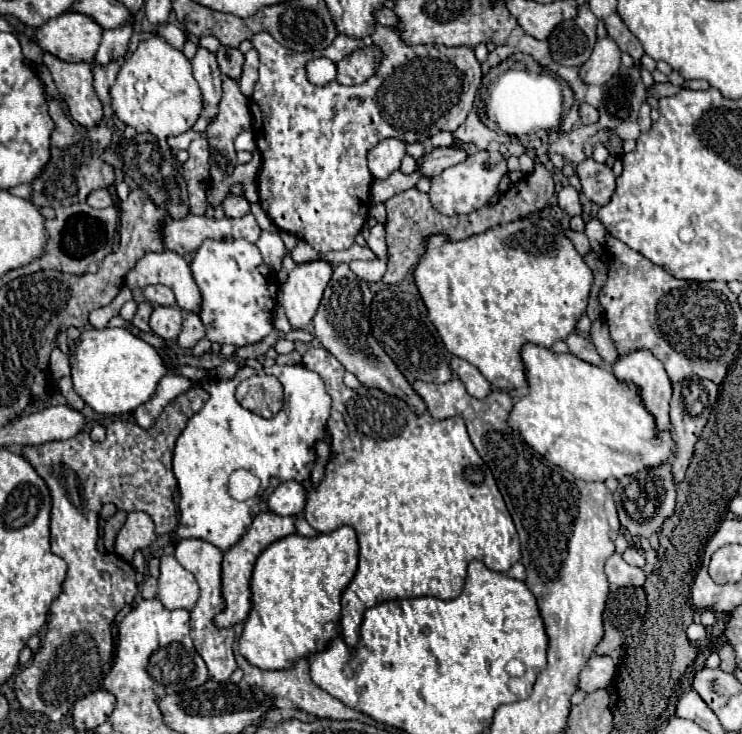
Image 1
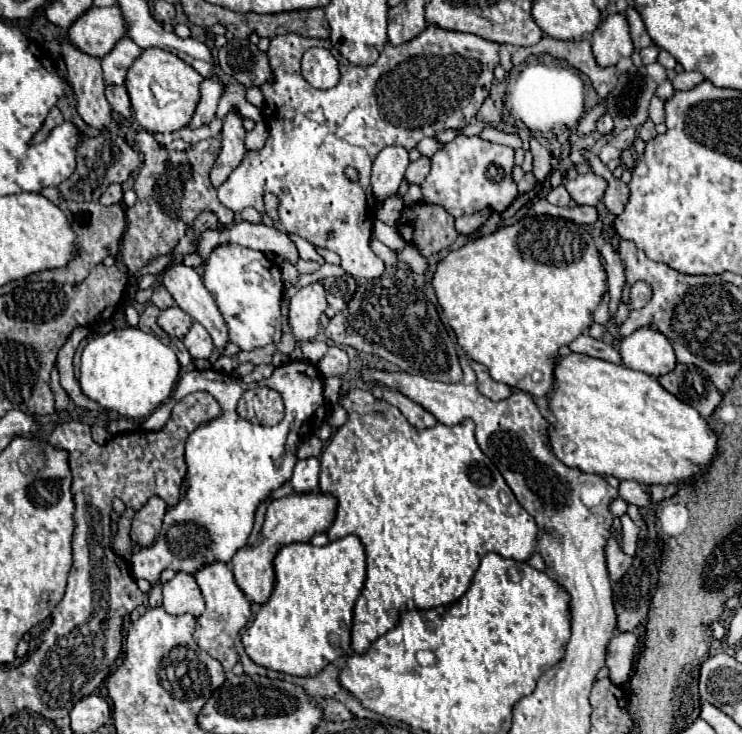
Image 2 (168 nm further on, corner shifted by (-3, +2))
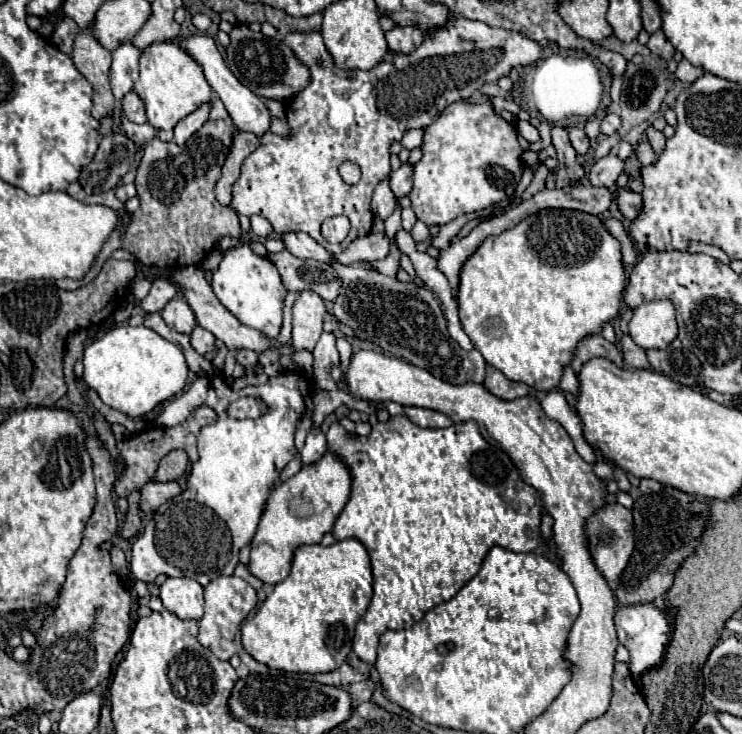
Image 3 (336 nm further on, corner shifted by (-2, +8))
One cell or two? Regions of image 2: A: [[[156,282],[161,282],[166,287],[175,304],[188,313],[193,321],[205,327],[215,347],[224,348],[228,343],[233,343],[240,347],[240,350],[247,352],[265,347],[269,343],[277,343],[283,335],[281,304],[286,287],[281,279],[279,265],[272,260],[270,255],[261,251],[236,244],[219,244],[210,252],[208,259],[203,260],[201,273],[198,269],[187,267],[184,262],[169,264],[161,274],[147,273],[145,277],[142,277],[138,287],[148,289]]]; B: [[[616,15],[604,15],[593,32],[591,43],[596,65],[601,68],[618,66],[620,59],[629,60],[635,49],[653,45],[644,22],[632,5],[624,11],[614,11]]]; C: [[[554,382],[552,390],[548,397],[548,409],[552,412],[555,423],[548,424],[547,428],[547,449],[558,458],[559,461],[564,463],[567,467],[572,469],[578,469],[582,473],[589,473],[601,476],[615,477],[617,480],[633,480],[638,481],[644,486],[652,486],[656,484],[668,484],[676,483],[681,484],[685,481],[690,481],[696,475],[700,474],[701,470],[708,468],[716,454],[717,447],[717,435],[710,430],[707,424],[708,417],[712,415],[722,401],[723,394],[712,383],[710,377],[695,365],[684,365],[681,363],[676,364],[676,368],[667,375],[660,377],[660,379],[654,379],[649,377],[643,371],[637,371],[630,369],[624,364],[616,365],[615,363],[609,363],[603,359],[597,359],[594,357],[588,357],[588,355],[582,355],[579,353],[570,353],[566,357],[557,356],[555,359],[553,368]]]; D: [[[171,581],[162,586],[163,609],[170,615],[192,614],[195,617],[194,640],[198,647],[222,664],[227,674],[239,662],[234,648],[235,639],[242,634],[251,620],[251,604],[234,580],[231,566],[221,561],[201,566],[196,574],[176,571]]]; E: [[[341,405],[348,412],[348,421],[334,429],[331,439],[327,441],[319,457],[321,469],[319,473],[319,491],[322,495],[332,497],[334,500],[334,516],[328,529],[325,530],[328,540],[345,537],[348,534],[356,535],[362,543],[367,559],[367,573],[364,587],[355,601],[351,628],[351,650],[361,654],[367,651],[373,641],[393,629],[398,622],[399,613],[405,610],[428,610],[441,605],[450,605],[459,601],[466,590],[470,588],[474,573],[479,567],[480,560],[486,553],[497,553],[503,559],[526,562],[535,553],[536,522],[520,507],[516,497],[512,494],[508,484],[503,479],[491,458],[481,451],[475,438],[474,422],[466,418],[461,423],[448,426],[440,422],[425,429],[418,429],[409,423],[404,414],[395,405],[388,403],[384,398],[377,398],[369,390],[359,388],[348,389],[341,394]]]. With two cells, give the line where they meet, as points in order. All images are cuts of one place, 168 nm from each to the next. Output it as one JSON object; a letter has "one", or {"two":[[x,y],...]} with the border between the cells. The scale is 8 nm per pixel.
{"A":{"two":[[201,273],[200,277],[203,285],[211,295],[225,323],[229,342]]},"B":{"two":[[622,11],[621,13],[628,26],[631,43],[635,48]]},"C":{"two":[[656,380],[673,396],[689,404],[706,420]]},"D":{"two":[[194,575],[204,602],[204,609],[196,618]]},"E":"one"}

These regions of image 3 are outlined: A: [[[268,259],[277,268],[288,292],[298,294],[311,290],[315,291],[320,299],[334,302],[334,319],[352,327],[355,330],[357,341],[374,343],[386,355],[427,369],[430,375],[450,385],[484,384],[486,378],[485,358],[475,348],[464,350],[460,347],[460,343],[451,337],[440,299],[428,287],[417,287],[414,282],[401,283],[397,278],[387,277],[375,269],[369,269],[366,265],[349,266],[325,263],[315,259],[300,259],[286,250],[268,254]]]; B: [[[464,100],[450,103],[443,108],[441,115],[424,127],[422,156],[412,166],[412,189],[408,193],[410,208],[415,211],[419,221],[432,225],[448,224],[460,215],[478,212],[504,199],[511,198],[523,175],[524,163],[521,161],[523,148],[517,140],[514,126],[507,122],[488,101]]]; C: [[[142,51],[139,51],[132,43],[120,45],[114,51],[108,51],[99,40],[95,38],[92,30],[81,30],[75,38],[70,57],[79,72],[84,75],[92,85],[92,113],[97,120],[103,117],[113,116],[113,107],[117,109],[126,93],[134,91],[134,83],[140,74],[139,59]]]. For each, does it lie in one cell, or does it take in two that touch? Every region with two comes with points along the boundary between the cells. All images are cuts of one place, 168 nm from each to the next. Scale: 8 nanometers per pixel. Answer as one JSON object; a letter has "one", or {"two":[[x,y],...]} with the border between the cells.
{"A":{"two":[[332,264],[341,283],[340,290],[334,301]]},"B":"one","C":{"two":[[112,51],[109,83],[111,93],[117,104]]}}

